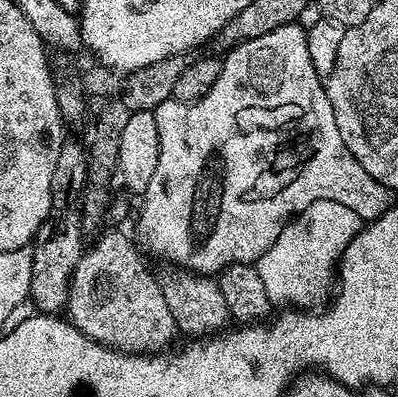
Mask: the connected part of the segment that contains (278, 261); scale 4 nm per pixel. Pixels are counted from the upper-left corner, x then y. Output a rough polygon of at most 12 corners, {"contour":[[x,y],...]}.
{"contour":[[332,200],[290,220],[257,262],[272,305],[311,310],[360,227]]}

